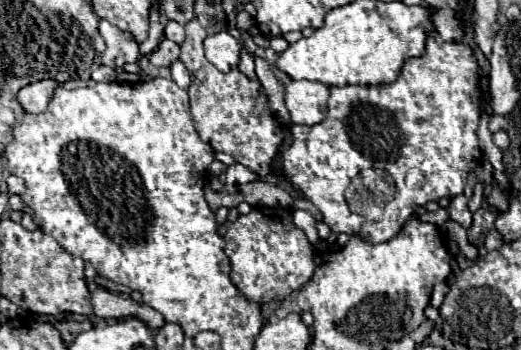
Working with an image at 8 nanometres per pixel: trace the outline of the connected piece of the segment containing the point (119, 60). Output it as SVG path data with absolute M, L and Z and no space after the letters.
M104 19L100 21L100 35L106 41L106 51L102 53L102 63L120 69L124 63L136 63L140 57L140 49L132 33L118 29L116 25L104 25Z

